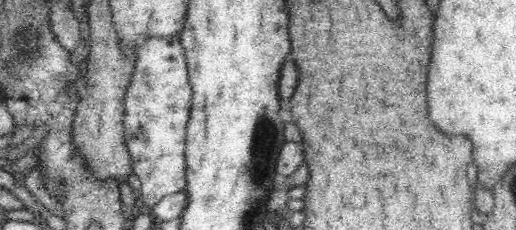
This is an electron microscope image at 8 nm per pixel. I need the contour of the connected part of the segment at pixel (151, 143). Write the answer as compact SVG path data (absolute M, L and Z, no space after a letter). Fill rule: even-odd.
M152 38L136 48L137 58L134 72L125 92L122 118L124 145L130 155L132 172L141 182L143 209L148 210L168 194L184 191L185 188L185 136L192 103L192 87L188 80L188 69L184 59L181 40Z

